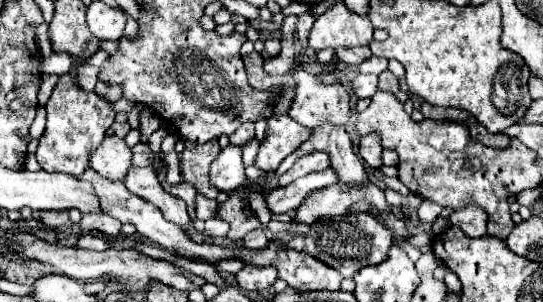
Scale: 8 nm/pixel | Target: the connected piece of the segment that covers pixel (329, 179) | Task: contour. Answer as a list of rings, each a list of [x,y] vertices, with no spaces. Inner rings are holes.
[[[326,168],[322,172],[312,172],[304,178],[294,180],[286,188],[276,188],[274,194],[270,194],[266,198],[266,204],[268,204],[272,214],[282,214],[282,212],[292,214],[294,208],[298,208],[298,204],[302,204],[302,200],[310,192],[314,192],[318,188],[324,188],[324,186],[330,186],[334,182],[336,182],[336,176],[334,176],[332,168]]]

